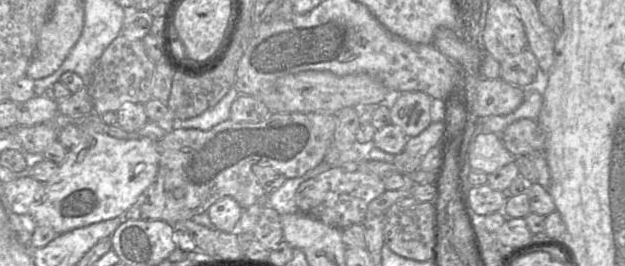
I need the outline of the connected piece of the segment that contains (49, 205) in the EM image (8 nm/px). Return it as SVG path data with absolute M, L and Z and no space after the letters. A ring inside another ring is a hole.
M89 128L82 130L80 143L68 150L65 160L59 164L57 173L44 183L42 198L35 200L29 208L29 215L36 225L51 227L58 234L123 216L154 181L159 168L158 141L148 137L118 139Z

